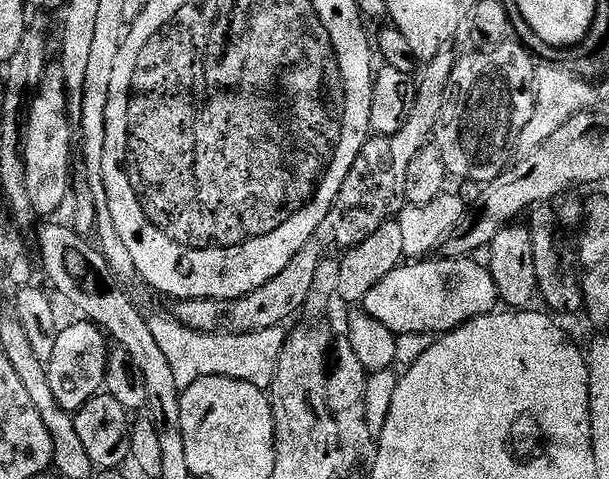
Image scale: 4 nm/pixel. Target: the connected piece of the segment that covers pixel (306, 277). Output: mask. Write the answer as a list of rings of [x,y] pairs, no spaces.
[[[450,48],[441,50],[431,62],[425,63],[421,67],[416,78],[418,95],[412,104],[412,112],[408,112],[408,120],[404,120],[404,128],[400,128],[400,132],[395,134],[379,134],[366,139],[364,148],[360,148],[360,156],[356,156],[356,164],[352,164],[352,172],[348,172],[328,216],[320,224],[320,228],[316,228],[312,240],[308,240],[308,244],[304,244],[304,248],[300,248],[300,252],[296,252],[296,256],[292,256],[288,268],[284,268],[284,272],[280,272],[280,276],[268,280],[268,284],[264,284],[239,298],[223,302],[219,298],[192,298],[179,301],[177,303],[178,314],[176,313],[176,321],[179,326],[187,326],[196,332],[204,332],[205,334],[251,334],[252,332],[260,332],[264,328],[282,326],[297,310],[299,313],[305,307],[308,296],[312,292],[312,279],[316,276],[316,268],[320,268],[322,261],[333,251],[330,249],[334,245],[338,245],[339,251],[342,252],[351,250],[354,246],[364,244],[364,240],[368,240],[368,236],[372,236],[372,232],[376,232],[376,228],[380,228],[385,222],[397,219],[398,215],[402,213],[402,207],[407,205],[408,164],[433,139],[436,120],[440,120],[440,108],[444,104],[448,76],[452,76],[452,68],[456,61],[456,54],[453,54],[452,51],[453,49]]]

